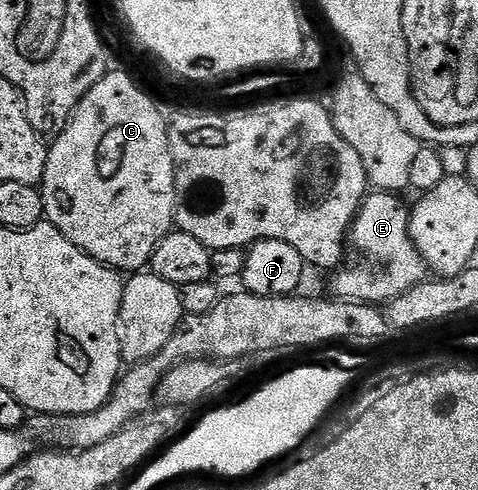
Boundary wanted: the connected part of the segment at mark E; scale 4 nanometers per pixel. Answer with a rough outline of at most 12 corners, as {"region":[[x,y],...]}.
{"region":[[369,192],[350,230],[364,262],[337,298],[384,307],[425,280],[410,209]]}

